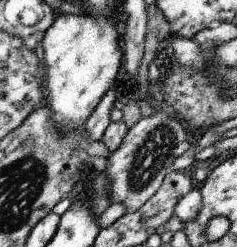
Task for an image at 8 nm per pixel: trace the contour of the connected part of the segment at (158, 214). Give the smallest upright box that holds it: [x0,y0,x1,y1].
[139,170,193,229]

